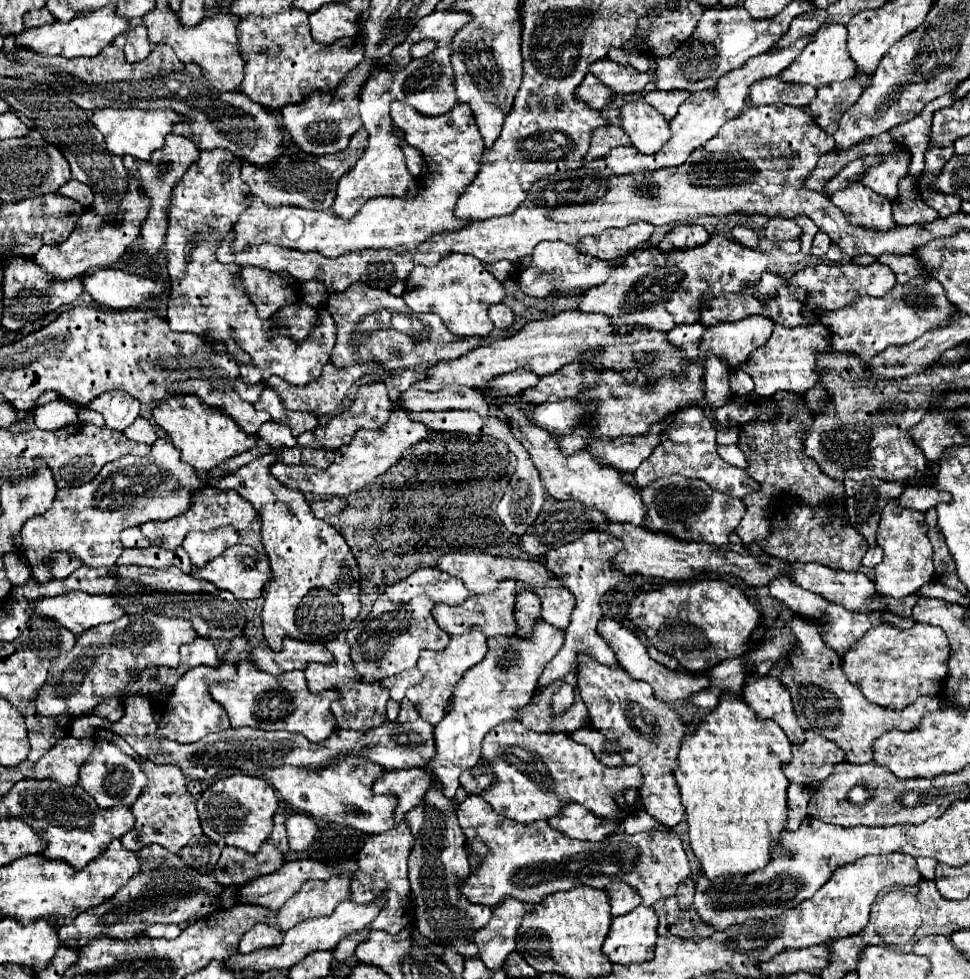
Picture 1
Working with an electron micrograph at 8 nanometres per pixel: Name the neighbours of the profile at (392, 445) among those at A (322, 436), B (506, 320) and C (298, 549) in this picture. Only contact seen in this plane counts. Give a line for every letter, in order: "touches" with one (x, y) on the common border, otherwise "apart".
A: touches (366, 429)
B: apart
C: touches (280, 481)

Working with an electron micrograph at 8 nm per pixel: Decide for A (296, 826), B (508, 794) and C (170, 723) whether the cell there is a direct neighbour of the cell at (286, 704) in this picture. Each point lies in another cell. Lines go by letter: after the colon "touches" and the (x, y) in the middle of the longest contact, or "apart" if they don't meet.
A: apart
B: apart
C: touches (215, 699)

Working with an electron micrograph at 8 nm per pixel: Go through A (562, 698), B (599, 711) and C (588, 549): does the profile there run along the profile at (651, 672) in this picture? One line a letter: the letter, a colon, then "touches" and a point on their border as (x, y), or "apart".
A: apart
B: touches (646, 682)
C: touches (605, 640)

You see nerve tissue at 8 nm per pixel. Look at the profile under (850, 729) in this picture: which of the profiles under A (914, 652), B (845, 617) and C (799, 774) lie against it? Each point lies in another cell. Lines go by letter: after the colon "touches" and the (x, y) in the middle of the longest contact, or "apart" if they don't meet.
A: touches (876, 703)
B: touches (825, 642)
C: touches (828, 739)

